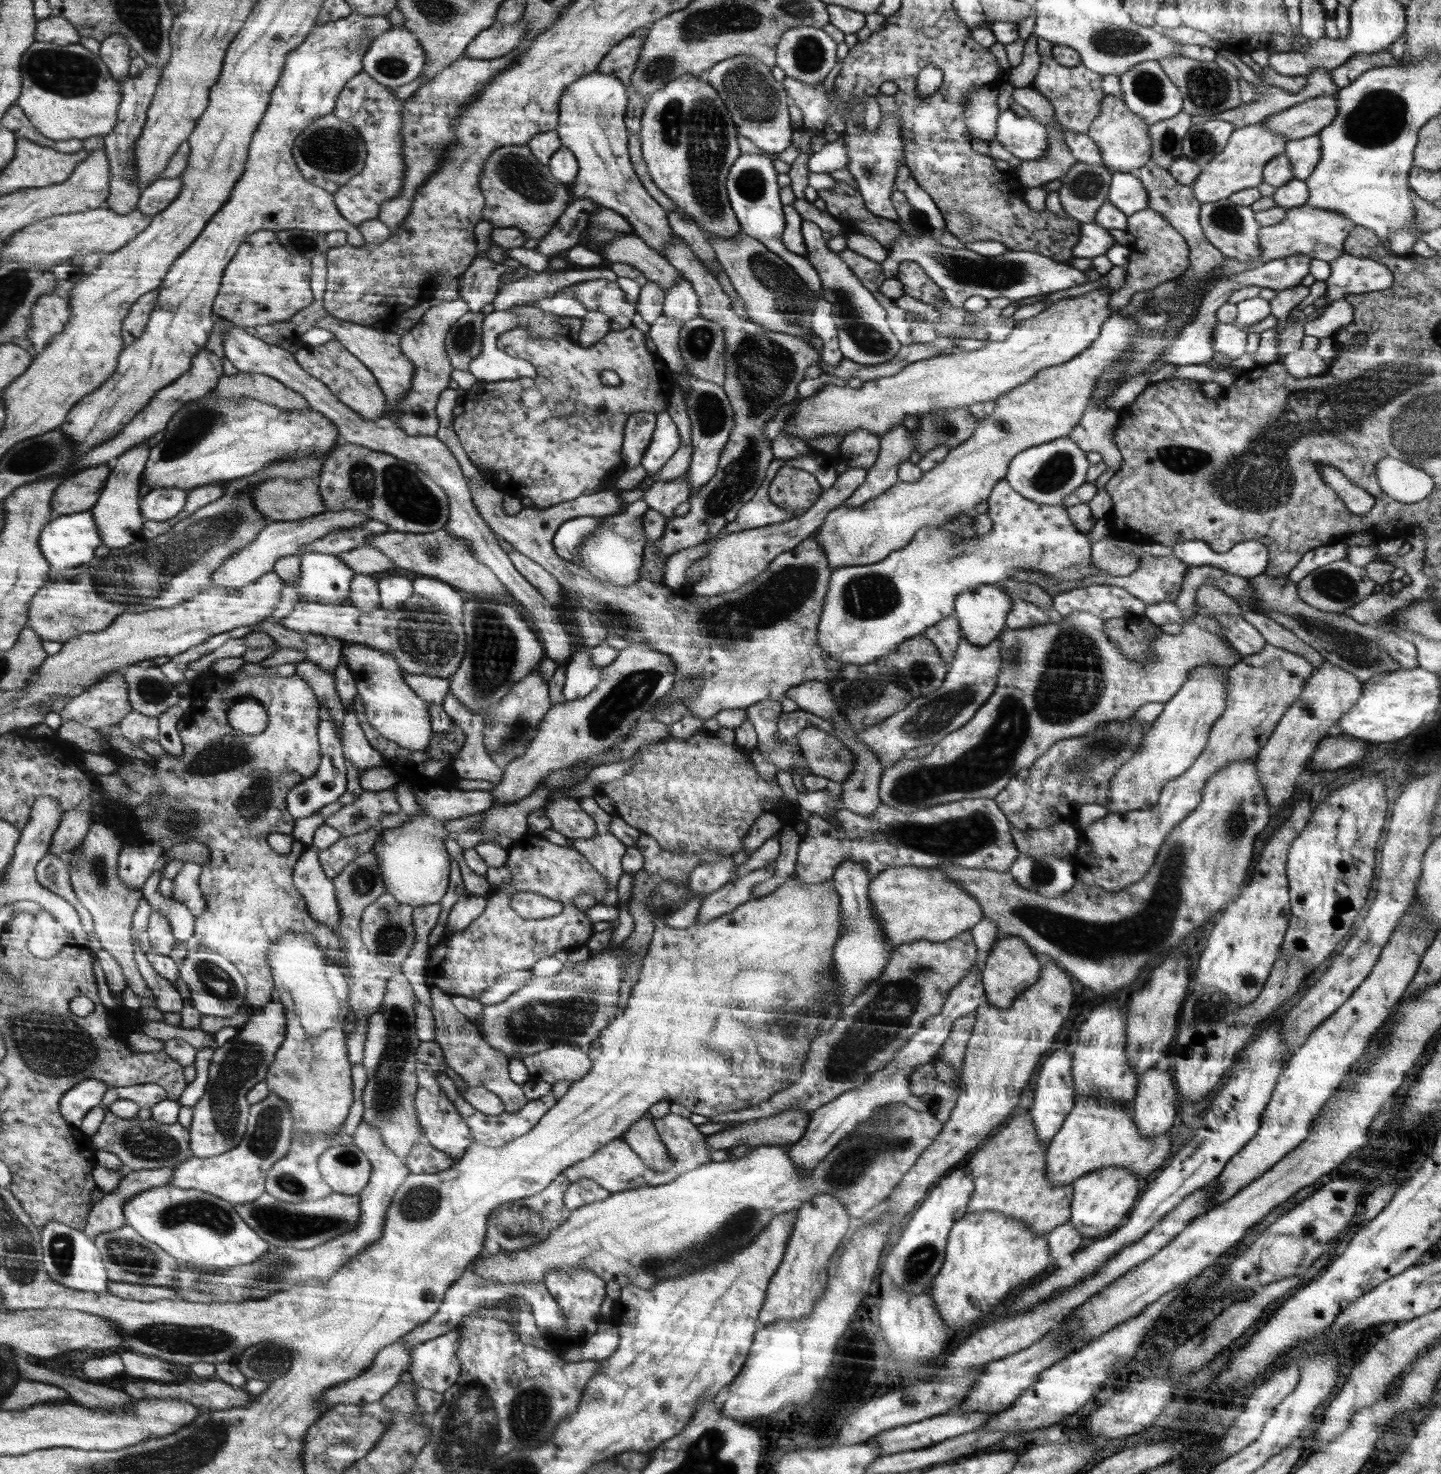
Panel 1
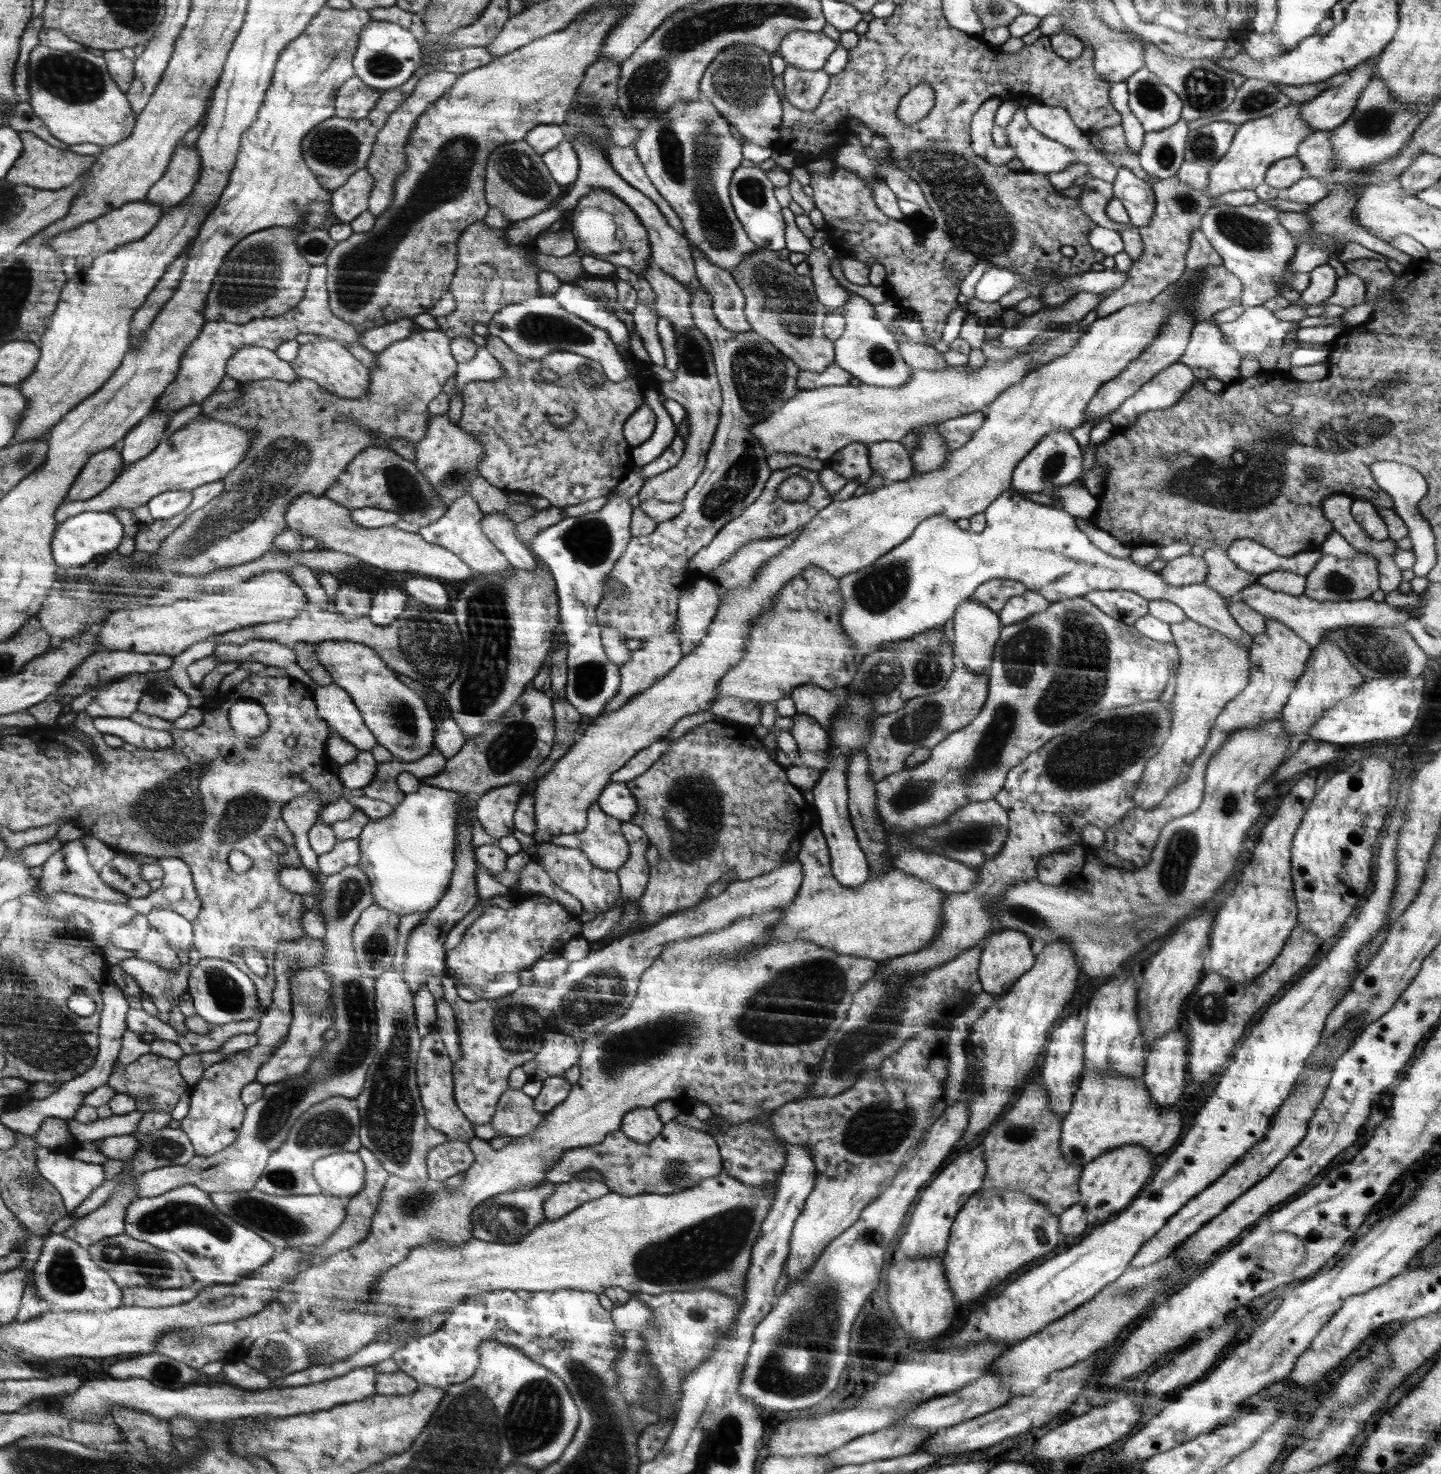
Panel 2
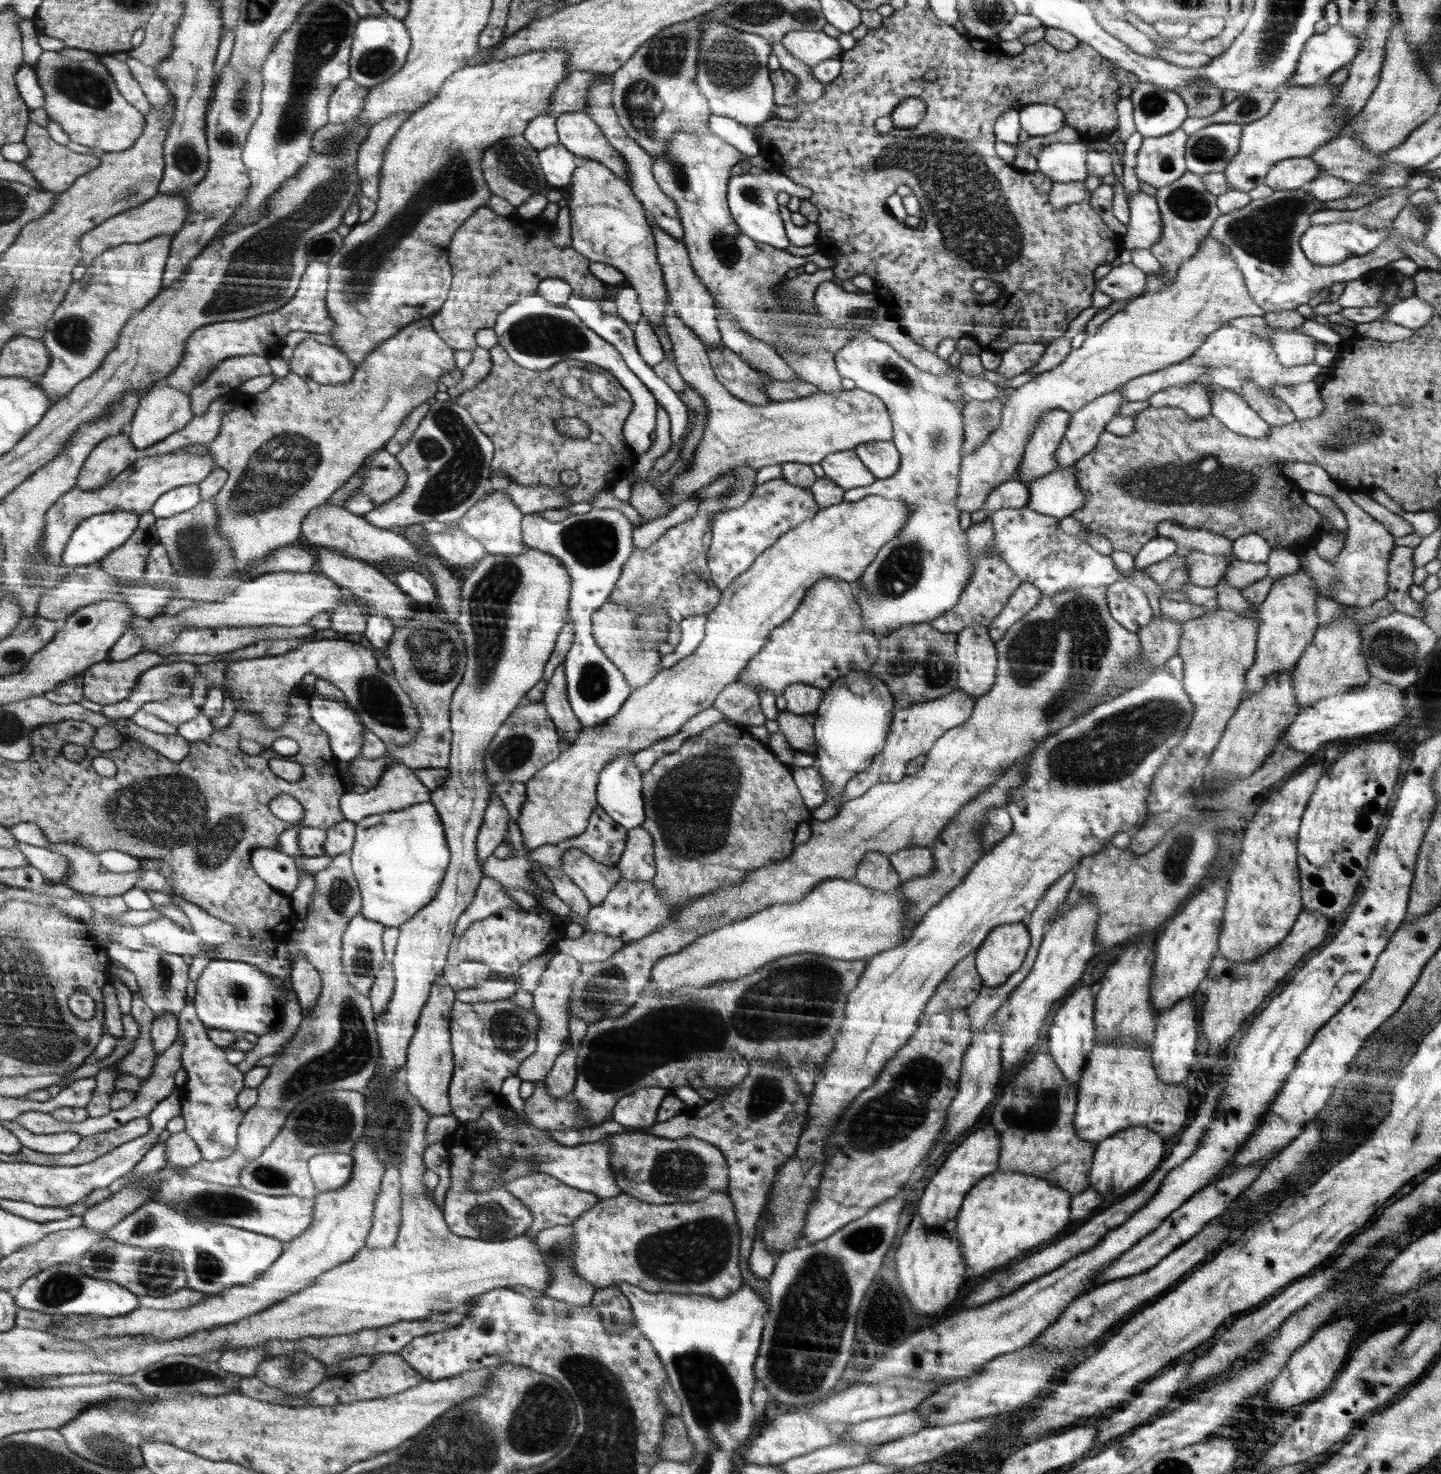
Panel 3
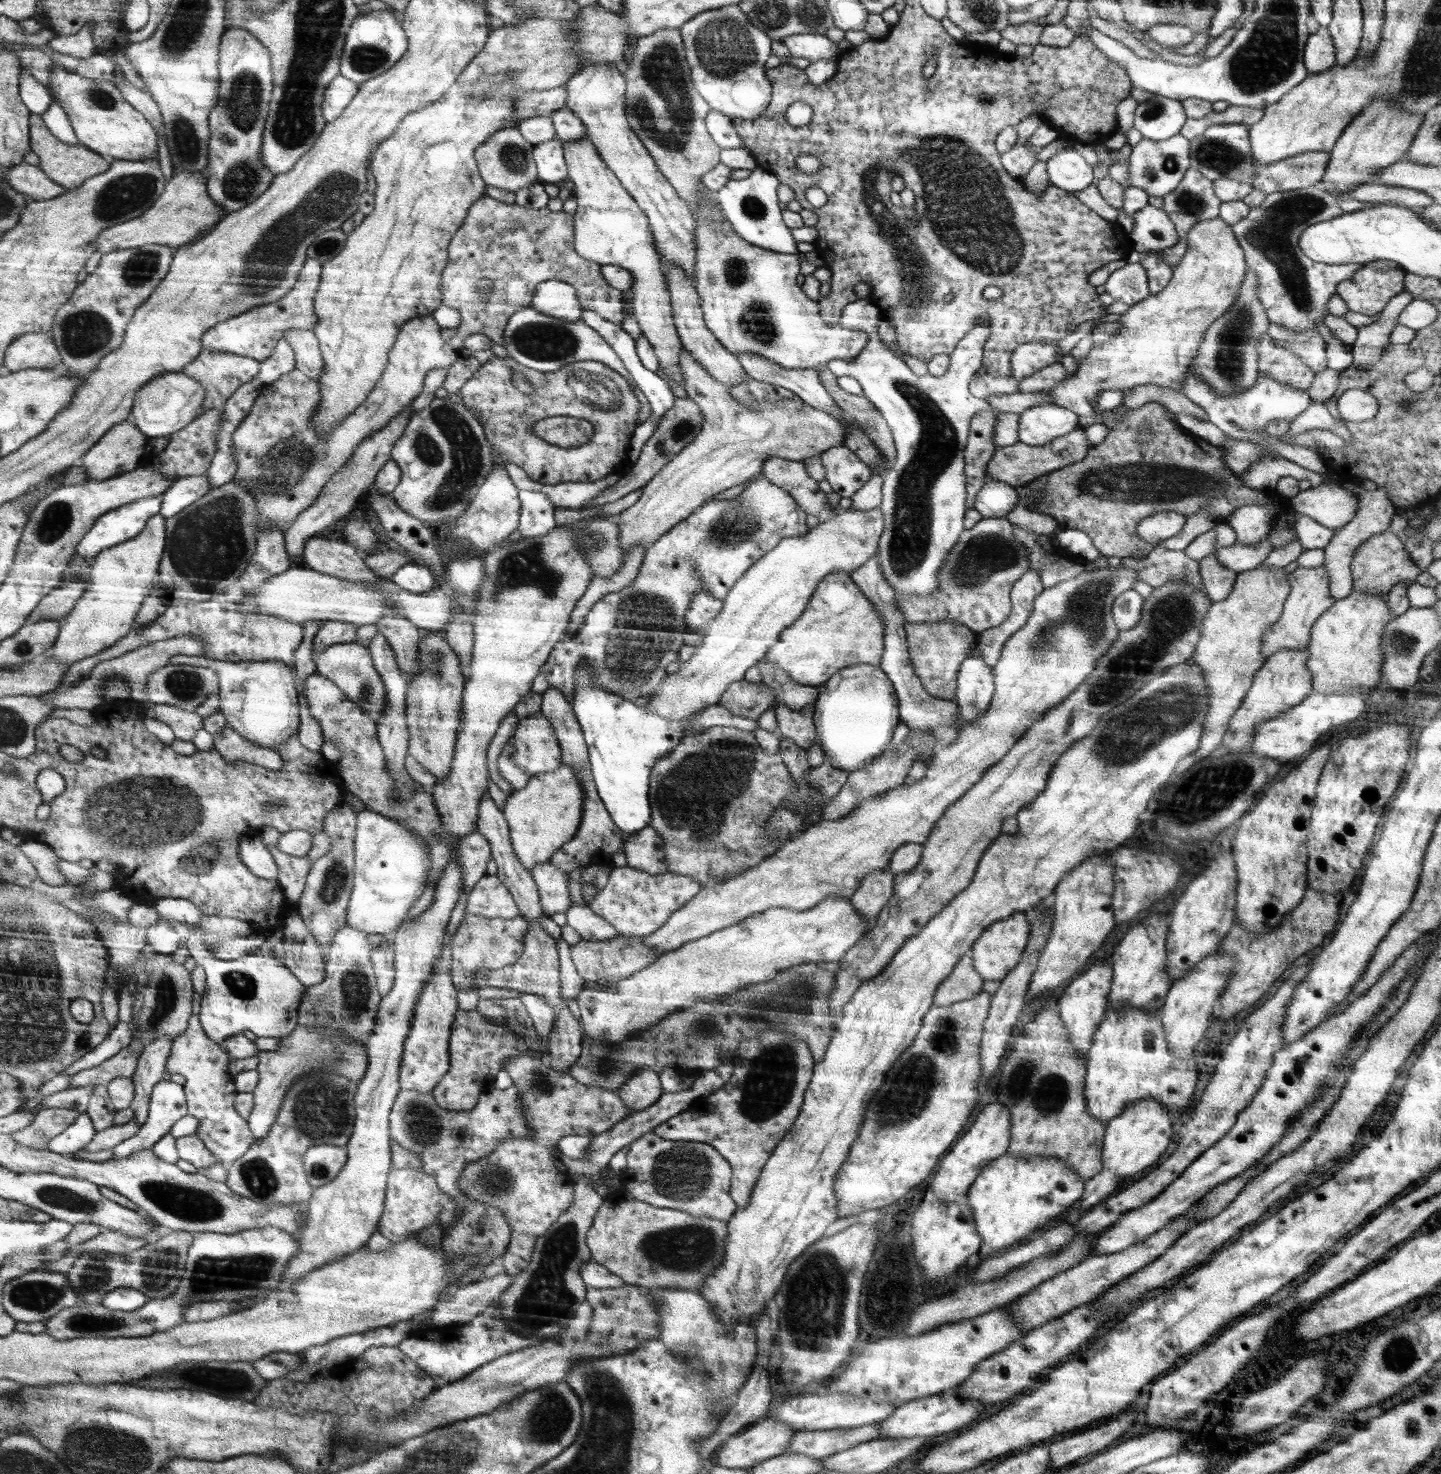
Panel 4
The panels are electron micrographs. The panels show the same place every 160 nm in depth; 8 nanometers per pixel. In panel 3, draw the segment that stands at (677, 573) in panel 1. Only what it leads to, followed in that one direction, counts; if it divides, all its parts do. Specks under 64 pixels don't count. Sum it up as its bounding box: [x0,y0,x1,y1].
[707,449,876,590]

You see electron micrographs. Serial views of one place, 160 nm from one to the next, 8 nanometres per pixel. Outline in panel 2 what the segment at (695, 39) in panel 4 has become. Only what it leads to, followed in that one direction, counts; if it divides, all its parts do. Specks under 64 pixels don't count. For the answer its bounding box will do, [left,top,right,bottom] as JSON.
[698,44,783,147]

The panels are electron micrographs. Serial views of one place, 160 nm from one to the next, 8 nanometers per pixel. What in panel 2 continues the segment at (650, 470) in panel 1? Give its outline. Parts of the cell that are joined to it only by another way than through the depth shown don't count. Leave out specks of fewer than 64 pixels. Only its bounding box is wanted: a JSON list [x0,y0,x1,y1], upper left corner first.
[632,384,676,468]

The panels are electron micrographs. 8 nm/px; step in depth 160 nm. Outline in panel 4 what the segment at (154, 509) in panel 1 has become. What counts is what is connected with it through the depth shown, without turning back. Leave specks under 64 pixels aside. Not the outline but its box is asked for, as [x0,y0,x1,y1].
[159,474,211,519]

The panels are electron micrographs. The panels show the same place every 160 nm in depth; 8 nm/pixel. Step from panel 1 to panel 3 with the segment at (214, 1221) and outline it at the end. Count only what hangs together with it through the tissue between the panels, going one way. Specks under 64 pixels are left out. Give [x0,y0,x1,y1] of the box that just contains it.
[107,1201,286,1294]

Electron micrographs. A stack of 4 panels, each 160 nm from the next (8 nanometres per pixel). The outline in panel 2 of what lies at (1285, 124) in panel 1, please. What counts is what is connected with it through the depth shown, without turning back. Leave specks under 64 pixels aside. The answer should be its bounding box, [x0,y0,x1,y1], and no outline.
[1301,61,1373,131]

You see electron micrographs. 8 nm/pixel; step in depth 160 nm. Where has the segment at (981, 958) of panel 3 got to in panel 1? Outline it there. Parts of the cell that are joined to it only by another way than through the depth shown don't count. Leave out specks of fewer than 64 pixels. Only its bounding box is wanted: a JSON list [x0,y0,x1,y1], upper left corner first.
[980,937,1041,1008]

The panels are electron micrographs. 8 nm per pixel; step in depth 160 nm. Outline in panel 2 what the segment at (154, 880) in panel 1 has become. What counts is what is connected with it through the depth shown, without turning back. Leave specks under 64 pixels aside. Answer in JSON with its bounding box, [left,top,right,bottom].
[147,908,194,952]

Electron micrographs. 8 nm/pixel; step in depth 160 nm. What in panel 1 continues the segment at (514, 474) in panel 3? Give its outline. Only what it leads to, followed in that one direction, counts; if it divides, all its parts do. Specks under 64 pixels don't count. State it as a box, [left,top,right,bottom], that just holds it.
[453,326,674,508]

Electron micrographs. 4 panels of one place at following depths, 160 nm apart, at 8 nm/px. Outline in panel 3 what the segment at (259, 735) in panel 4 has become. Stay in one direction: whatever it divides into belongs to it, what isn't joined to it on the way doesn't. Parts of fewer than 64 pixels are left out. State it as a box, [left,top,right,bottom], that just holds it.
[82,638,420,751]

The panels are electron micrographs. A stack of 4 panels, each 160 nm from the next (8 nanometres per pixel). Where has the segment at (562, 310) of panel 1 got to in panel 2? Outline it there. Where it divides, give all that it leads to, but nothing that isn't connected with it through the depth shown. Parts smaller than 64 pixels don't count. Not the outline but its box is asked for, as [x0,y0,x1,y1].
[553,283,629,350]

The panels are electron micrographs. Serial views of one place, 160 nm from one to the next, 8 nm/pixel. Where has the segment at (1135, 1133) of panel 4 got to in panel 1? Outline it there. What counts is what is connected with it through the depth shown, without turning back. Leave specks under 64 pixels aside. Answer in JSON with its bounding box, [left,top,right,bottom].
[1070,1166,1139,1238]

